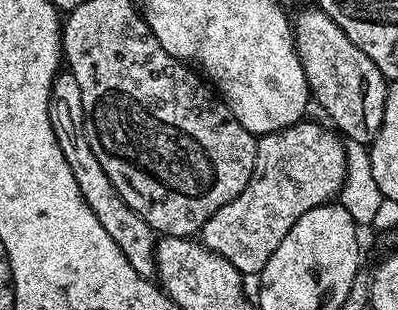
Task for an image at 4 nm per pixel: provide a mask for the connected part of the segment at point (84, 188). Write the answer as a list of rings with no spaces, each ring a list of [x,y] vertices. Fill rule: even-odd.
[[[57,73],[50,88],[48,107],[58,148],[62,148],[62,156],[66,156],[66,164],[70,166],[74,180],[78,180],[78,188],[86,204],[90,204],[94,216],[98,216],[98,224],[102,224],[102,228],[106,228],[106,233],[110,235],[110,240],[114,240],[118,248],[122,248],[134,272],[138,272],[143,278],[152,278],[156,273],[157,235],[150,228],[150,224],[146,224],[146,220],[142,220],[142,216],[138,216],[138,212],[134,212],[134,208],[130,208],[130,204],[126,204],[126,200],[118,196],[118,188],[110,184],[110,176],[106,176],[102,164],[98,164],[98,156],[94,156],[94,148],[90,148],[90,140],[84,131],[82,91],[78,89],[78,80],[74,80],[72,74]]]

